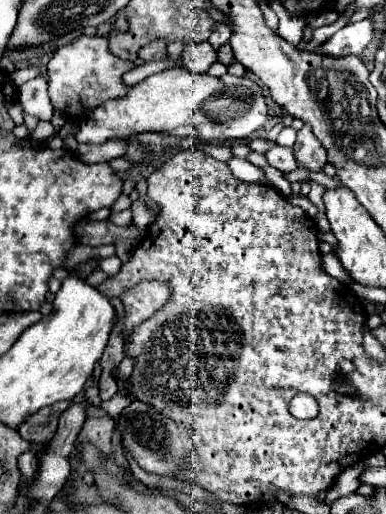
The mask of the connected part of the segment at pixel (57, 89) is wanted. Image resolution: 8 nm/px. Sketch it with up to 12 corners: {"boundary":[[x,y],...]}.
{"boundary":[[79,36],[49,60],[55,110],[81,118],[123,98],[133,62],[109,36]]}

